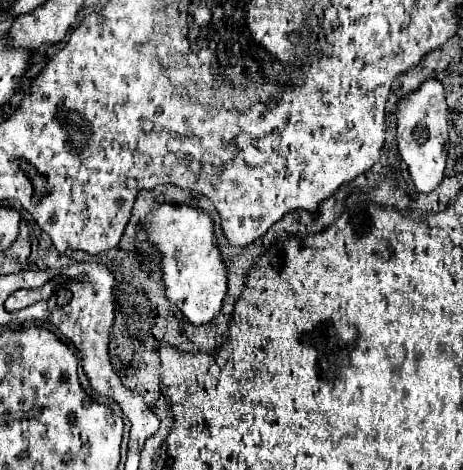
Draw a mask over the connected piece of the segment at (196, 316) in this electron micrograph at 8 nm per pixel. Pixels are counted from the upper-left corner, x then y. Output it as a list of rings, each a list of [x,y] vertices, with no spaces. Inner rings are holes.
[[[164,203],[148,213],[146,221],[148,241],[160,251],[166,297],[170,297],[170,301],[176,303],[184,317],[194,325],[204,325],[216,319],[228,293],[228,273],[226,261],[214,237],[212,217],[198,207]]]

